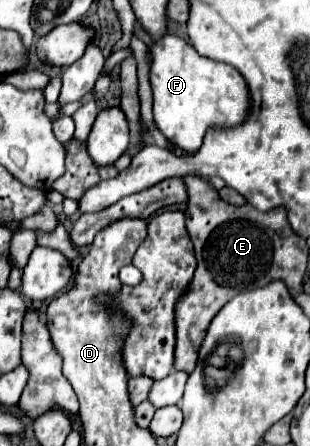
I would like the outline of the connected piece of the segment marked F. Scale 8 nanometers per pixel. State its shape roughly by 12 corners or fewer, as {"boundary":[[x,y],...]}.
{"boundary":[[183,38],[151,50],[153,116],[197,152],[209,126],[241,124],[249,88],[229,64]]}

